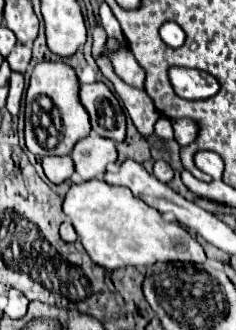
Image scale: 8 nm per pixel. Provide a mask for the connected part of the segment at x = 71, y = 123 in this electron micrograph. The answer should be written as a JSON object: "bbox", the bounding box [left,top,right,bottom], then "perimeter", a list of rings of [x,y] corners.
{"bbox":[26,62,90,156],"perimeter":[[[38,62],[26,92],[26,148],[36,156],[66,156],[74,144],[90,134],[90,118],[78,96],[80,84],[72,66]]]}

